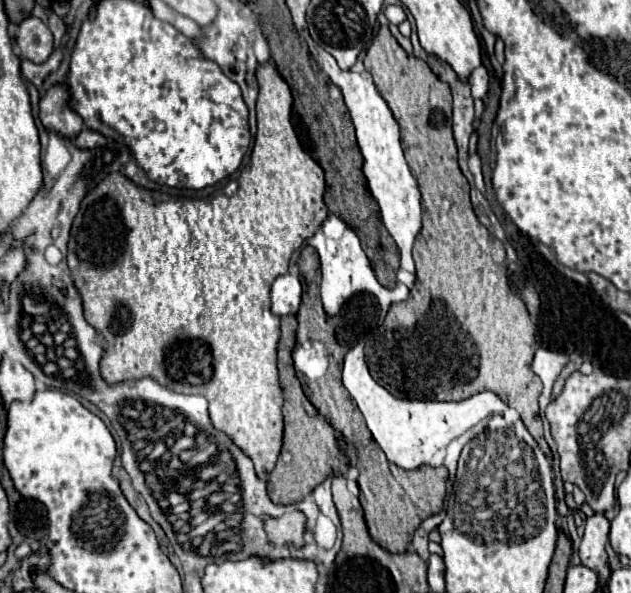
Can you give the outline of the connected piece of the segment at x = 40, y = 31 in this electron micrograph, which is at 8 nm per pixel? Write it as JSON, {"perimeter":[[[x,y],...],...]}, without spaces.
{"perimeter":[[[27,17],[19,25],[17,45],[21,49],[23,59],[33,63],[45,63],[53,53],[53,35],[41,19]]]}

